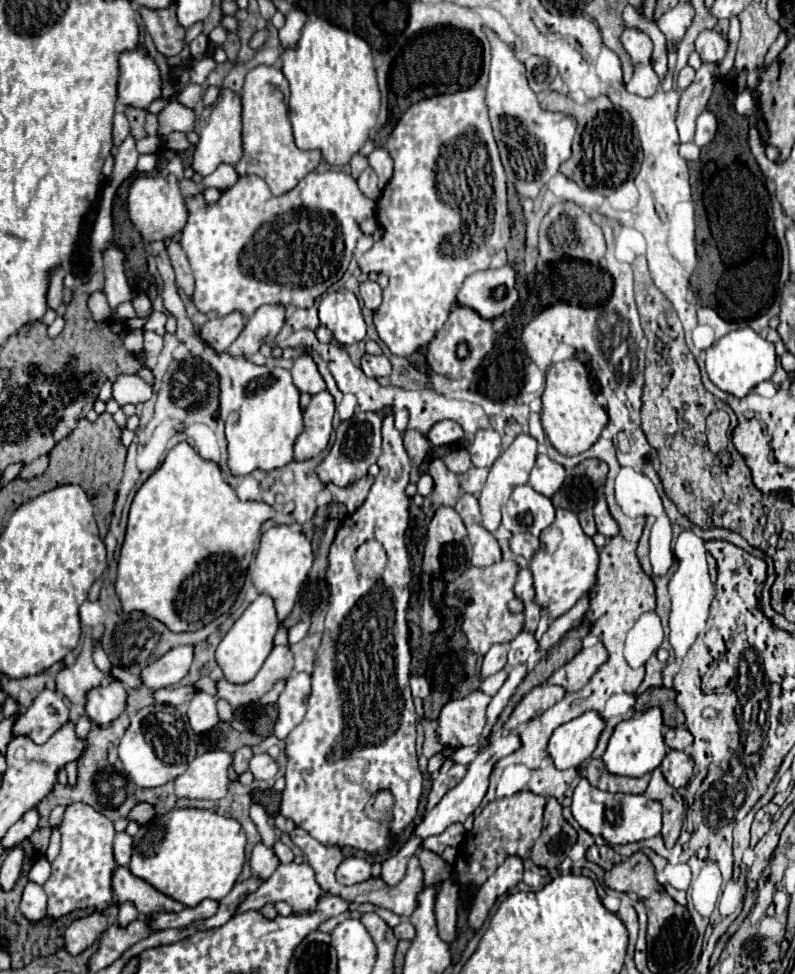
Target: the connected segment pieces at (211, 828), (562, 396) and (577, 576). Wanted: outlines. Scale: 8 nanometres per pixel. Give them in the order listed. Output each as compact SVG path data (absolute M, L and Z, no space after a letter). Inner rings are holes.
M169 810L141 826L133 840L131 874L147 880L153 888L185 906L197 906L205 898L221 900L235 886L245 862L245 832L241 824L213 810Z
M563 360L553 364L547 372L541 410L541 428L545 428L549 442L565 456L581 454L597 442L607 422L607 412L599 406L593 394L585 364L581 364L579 360Z
M557 508L555 522L543 530L541 542L545 550L541 548L531 562L533 570L533 586L535 586L535 602L539 606L549 608L549 616L557 618L565 614L581 596L585 596L591 586L595 584L595 574L599 566L599 552L589 536L581 530L581 524L577 516L567 508Z

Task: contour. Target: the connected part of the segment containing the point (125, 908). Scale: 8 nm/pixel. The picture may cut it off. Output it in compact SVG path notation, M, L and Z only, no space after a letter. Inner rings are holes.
M125 902L125 904L121 904L119 906L119 916L117 916L117 924L121 926L121 928L125 928L127 924L131 924L133 920L137 920L139 918L139 912L137 912L137 908L131 904L131 902Z

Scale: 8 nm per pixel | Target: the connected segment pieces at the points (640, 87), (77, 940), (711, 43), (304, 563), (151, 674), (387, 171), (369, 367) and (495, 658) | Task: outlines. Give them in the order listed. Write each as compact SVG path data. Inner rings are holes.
M635 58L635 78L629 82L629 92L635 92L639 96L653 96L657 92L659 78L651 70L649 64L637 64L637 60L639 58ZM645 74L649 74L649 76L645 76Z
M93 912L91 916L85 916L81 920L75 920L67 930L65 930L65 950L71 956L81 954L89 946L93 946L99 936L109 928L109 920L103 912Z
M705 30L699 34L695 48L705 64L715 64L727 54L727 40L715 30Z
M273 526L261 536L259 552L257 552L257 558L255 558L257 572L255 572L255 578L253 578L253 586L257 588L257 592L267 594L275 600L275 610L277 610L277 616L279 616L281 622L293 610L297 594L301 590L301 584L303 584L307 572L311 570L311 564L313 564L311 542L303 536L303 532L299 532L299 528Z
M193 646L171 648L171 652L167 652L159 660L155 660L153 664L149 664L149 666L143 668L141 680L151 690L175 686L189 672L191 660L193 660Z
M375 148L369 154L369 164L375 168L375 172L379 176L379 188L383 190L385 184L389 182L391 174L393 174L393 160L391 160L389 152L385 148Z
M365 354L363 360L361 360L361 370L369 378L389 376L391 374L391 362L387 360L387 356L371 356L371 354Z
M493 644L489 648L489 652L483 658L483 666L481 666L481 676L491 676L499 670L503 670L503 666L507 664L507 644Z

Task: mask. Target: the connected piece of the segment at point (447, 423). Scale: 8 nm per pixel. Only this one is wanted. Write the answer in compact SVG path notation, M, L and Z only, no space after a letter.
M441 420L427 432L427 438L429 438L429 442L433 446L443 446L443 444L451 444L451 442L461 440L463 438L463 430L453 420Z

